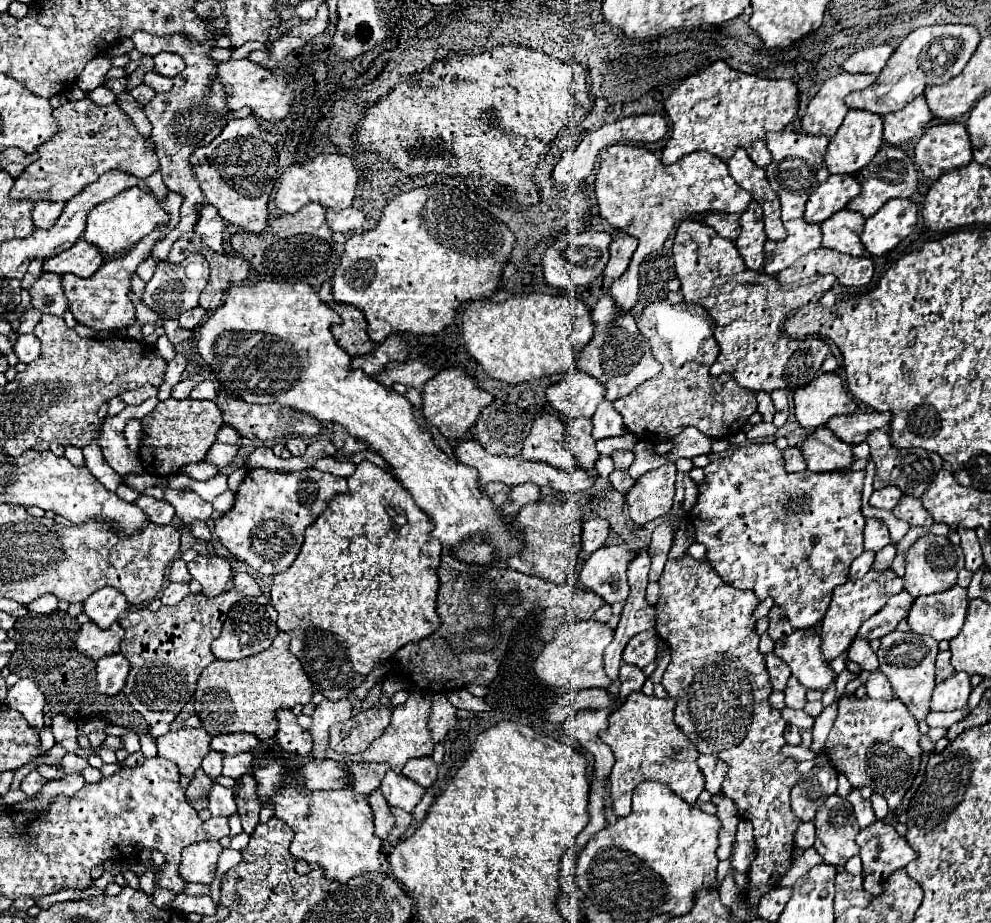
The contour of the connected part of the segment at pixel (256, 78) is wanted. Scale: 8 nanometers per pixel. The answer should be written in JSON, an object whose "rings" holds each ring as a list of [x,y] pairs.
{"rings":[[[240,59],[240,61],[224,61],[224,63],[218,63],[218,75],[220,75],[220,81],[226,89],[226,99],[228,99],[228,107],[232,111],[236,109],[242,109],[242,107],[250,107],[258,117],[262,117],[264,121],[282,121],[290,115],[290,109],[292,109],[292,93],[290,93],[290,87],[280,79],[280,77],[274,77],[270,69],[264,69],[256,63],[252,63],[250,59]]]}

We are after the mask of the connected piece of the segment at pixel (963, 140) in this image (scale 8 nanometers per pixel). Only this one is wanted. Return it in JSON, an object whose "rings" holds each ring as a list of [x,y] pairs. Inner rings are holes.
{"rings":[[[942,123],[930,127],[914,147],[914,161],[928,179],[938,179],[950,169],[972,161],[972,145],[962,123]]]}

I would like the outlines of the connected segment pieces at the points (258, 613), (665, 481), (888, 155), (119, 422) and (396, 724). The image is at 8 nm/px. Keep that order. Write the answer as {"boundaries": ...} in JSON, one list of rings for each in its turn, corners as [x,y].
{"boundaries":[[[[246,597],[244,601],[232,605],[232,609],[228,611],[220,637],[212,641],[212,653],[216,659],[224,661],[244,659],[268,649],[276,635],[276,609],[270,605],[270,601],[266,601],[266,597]]],[[[668,462],[648,475],[642,475],[634,485],[634,489],[626,495],[630,505],[630,517],[638,525],[646,525],[672,509],[674,483],[676,483],[676,466]]],[[[882,145],[880,151],[876,153],[876,157],[864,169],[860,169],[860,173],[856,173],[856,181],[860,183],[862,191],[860,191],[860,195],[856,195],[856,199],[852,199],[846,205],[846,209],[858,211],[864,217],[872,217],[872,213],[876,213],[886,201],[896,199],[896,197],[908,199],[918,187],[918,171],[916,171],[912,159],[900,147]]],[[[154,397],[138,407],[126,407],[122,413],[118,413],[114,417],[106,417],[102,421],[102,429],[98,435],[98,447],[102,449],[104,461],[122,477],[126,477],[128,473],[134,473],[134,471],[142,471],[142,463],[140,463],[138,455],[128,449],[122,429],[132,417],[148,415],[158,403],[160,403],[160,399]]],[[[414,691],[408,701],[400,707],[394,707],[392,711],[392,723],[390,727],[384,731],[382,737],[378,737],[368,751],[356,755],[356,757],[348,757],[350,761],[376,761],[376,763],[390,763],[392,771],[402,773],[402,767],[406,765],[408,759],[412,757],[428,757],[434,751],[434,741],[428,729],[428,719],[430,719],[430,695],[424,695],[420,691]]]]}

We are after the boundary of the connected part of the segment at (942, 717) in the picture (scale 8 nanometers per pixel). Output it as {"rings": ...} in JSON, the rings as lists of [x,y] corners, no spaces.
{"rings":[[[970,707],[960,709],[960,711],[950,711],[950,713],[930,713],[926,717],[926,723],[930,727],[950,727],[954,723],[958,723],[960,719],[964,719],[970,713]]]}

